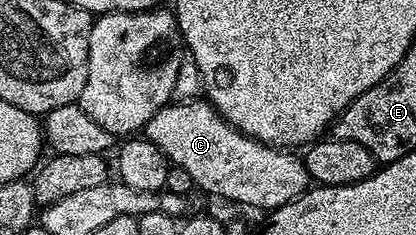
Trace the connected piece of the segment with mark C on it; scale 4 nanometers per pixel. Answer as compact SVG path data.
M198 97L187 102L172 101L162 107L148 121L145 128L145 138L167 159L168 164L184 167L189 177L193 177L196 188L201 192L212 191L231 203L244 203L247 207L260 207L263 213L270 213L276 207L292 203L298 195L312 186L311 175L305 169L302 158L287 149L271 147L260 139L251 139L244 131L239 131L229 125L219 116L217 109L206 98Z

